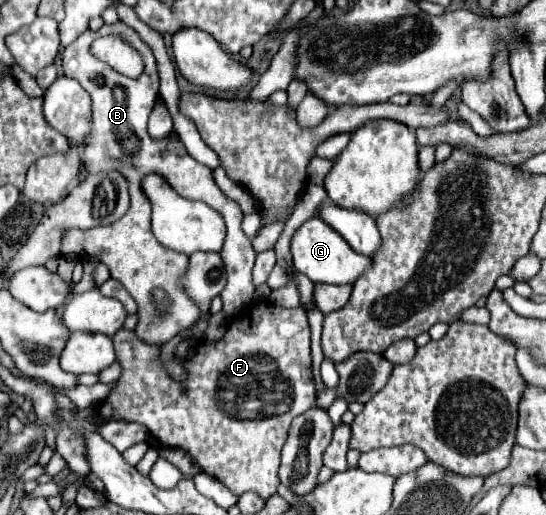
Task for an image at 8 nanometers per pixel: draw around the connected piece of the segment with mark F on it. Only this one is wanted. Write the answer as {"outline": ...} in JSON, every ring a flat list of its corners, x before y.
{"outline":[[267,300,251,302,249,308,229,322,223,338,197,344,185,358,177,356,177,362,183,364,187,372,183,382,173,380,163,368,163,362,159,360,161,346,141,342,133,330,119,330,113,336,113,344,117,362,121,364,121,376,117,380,117,390,113,390,113,394,109,394,109,398,105,398,105,402,95,410,103,422,117,420,145,424,157,442,189,452,205,474,223,482,233,494,257,492,263,498,269,498,277,492,281,448,287,440,289,424,295,416,315,404,309,322,305,310,275,308,275,304]]}

